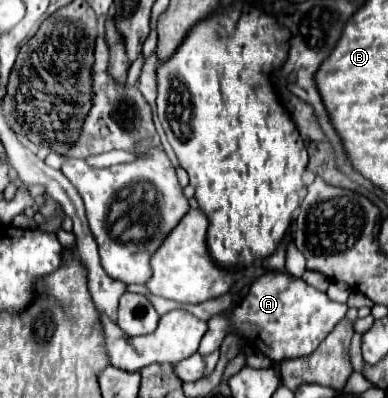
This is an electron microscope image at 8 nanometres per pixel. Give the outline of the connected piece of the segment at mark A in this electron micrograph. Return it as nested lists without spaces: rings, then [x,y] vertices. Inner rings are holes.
[[[264,274],[252,286],[248,296],[232,310],[234,328],[252,342],[262,342],[262,352],[272,362],[310,356],[320,342],[346,316],[348,306],[330,300],[324,292],[314,290],[302,278],[290,274]]]

